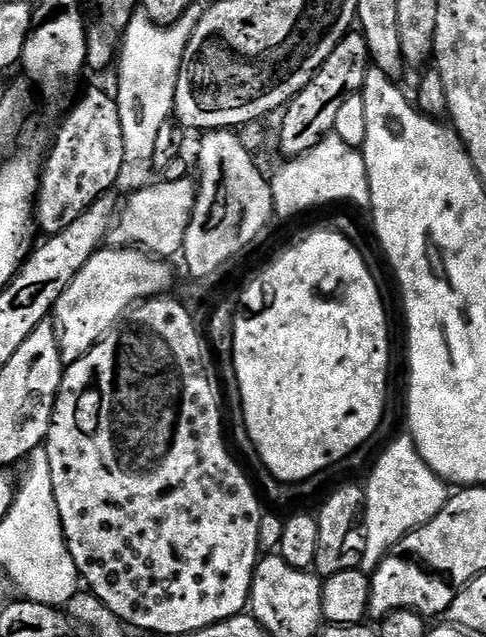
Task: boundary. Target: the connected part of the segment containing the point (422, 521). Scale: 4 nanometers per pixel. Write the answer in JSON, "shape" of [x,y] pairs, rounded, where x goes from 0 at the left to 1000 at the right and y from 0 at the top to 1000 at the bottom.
{"shape":[[[829,681],[780,716],[763,749],[751,758],[751,802],[743,823],[755,827],[755,843],[747,848],[745,896],[761,901],[805,865],[807,857],[825,845],[860,837],[920,791],[922,761],[866,719],[854,705],[854,692],[844,683]]]}

